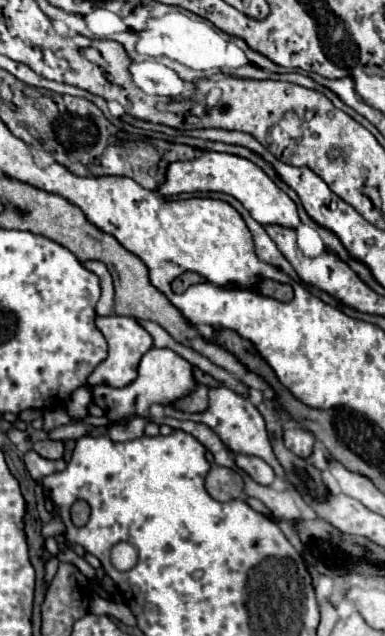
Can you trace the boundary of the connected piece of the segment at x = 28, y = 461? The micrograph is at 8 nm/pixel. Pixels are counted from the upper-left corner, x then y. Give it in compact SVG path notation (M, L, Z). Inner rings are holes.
M30 450L30 452L24 454L24 464L26 464L26 468L28 468L28 472L30 472L30 476L34 480L40 480L40 478L44 478L48 474L54 474L54 472L58 472L58 470L62 470L66 466L64 460L50 462L46 458L40 458L34 450Z

